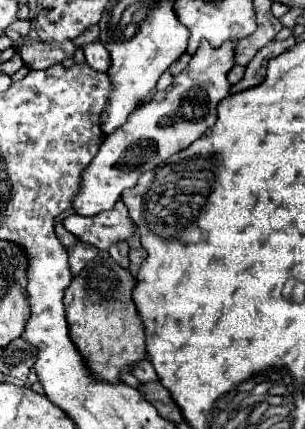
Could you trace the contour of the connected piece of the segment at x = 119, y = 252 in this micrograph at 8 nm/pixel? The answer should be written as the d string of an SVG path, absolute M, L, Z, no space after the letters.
M126 240L116 242L116 244L114 244L114 248L110 248L110 250L108 250L108 254L110 254L118 264L122 264L124 268L128 268L128 266L130 266L130 260L128 260L128 242L126 242Z

